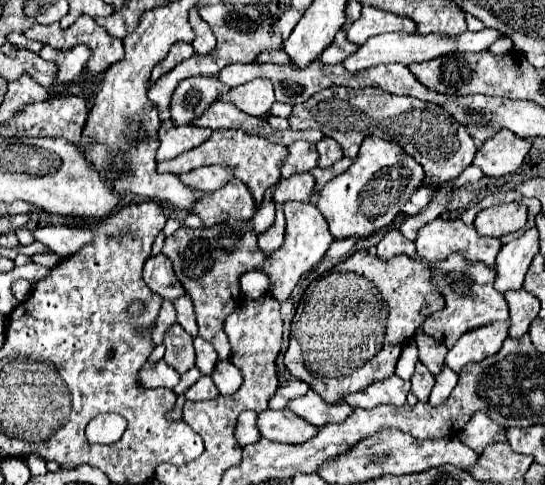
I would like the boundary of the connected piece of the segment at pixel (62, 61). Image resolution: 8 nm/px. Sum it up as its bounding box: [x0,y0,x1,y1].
[40,45,92,83]

